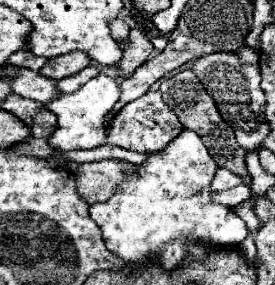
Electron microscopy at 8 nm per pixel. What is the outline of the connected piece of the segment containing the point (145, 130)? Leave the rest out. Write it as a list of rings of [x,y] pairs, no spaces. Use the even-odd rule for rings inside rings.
[[[150,90],[150,92],[142,94],[140,98],[128,102],[110,120],[106,142],[108,144],[114,144],[114,146],[120,146],[120,148],[126,148],[126,150],[134,150],[134,152],[160,152],[180,132],[182,132],[182,124],[178,122],[176,114],[170,112],[170,108],[164,104],[160,92]]]

